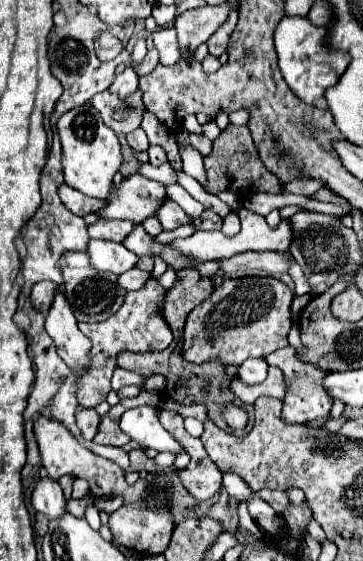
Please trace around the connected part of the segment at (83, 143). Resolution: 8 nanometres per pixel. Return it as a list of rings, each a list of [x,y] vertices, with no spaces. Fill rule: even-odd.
[[[86,102],[84,106],[72,108],[66,114],[60,116],[56,122],[60,144],[62,144],[62,172],[64,182],[76,190],[80,190],[86,196],[104,200],[110,192],[112,178],[118,172],[122,164],[120,154],[120,142],[112,128],[108,128],[100,116],[100,112],[92,106],[92,102]]]

